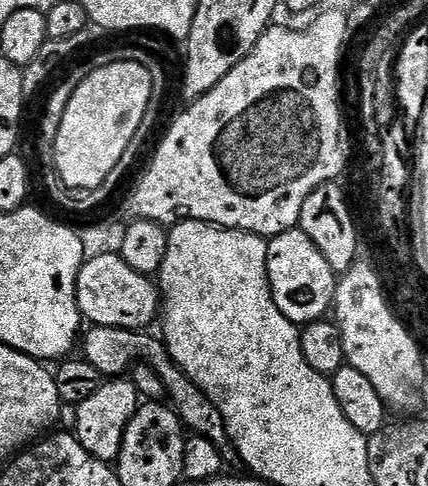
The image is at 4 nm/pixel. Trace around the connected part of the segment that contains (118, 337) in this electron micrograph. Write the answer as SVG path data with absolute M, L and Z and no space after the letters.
M100 324L88 327L81 336L82 359L95 366L103 378L119 378L130 373L140 362L148 364L161 378L164 389L169 393L170 407L179 416L184 429L190 430L196 436L209 438L209 442L217 445L225 458L234 457L235 448L228 441L221 410L213 406L213 402L201 390L201 386L197 386L197 382L193 382L175 365L162 339L158 335L146 336L147 334L146 331L134 328L114 328Z

